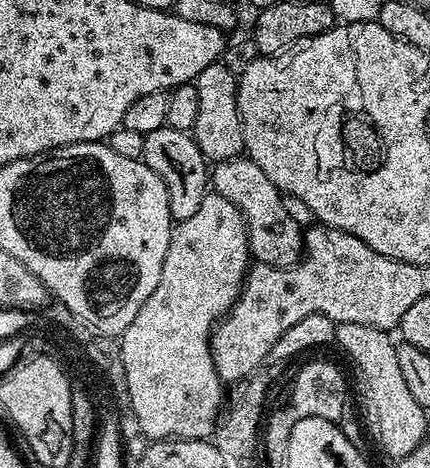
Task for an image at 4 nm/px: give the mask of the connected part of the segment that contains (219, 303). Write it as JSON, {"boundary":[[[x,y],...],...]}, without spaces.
{"boundary":[[[208,192],[204,200],[200,200],[200,208],[196,208],[191,218],[177,223],[171,229],[168,256],[164,256],[164,268],[160,268],[160,284],[156,284],[152,296],[140,304],[136,320],[132,320],[132,324],[128,324],[120,336],[123,376],[126,378],[124,394],[126,398],[130,397],[128,410],[140,422],[146,439],[206,440],[213,435],[224,410],[224,383],[212,360],[210,335],[233,308],[251,265],[252,255],[242,213],[236,204],[232,204],[232,200],[224,200],[224,196]]]}

